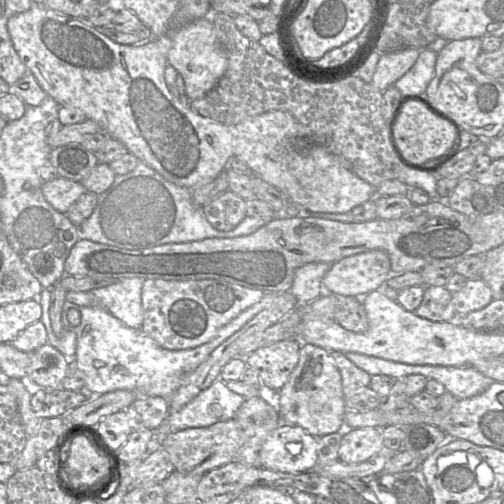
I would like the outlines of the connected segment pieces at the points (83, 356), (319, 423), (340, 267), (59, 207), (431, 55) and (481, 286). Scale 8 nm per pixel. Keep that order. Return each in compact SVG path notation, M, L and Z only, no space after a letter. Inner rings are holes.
M282 292L265 293L258 303L221 327L209 342L185 350L172 351L160 347L142 329L127 327L101 306L82 307L65 301L61 318L69 323L67 314L70 309L77 309L81 313L80 324L73 327L77 339L75 361L85 375L85 391L90 396L100 396L116 390L131 390L139 398L170 398L187 375L195 371L230 336L269 307L279 293Z
M302 344L299 361L279 390L278 412L281 422L300 426L316 438L334 432L343 435L345 411L342 378L331 352L313 344Z
M370 250L332 263L322 279L324 292L362 298L386 285L391 263L383 250Z
M58 177L43 182L41 186L45 200L57 211L65 214L86 189L81 182Z
M424 49L411 69L399 78L394 86L402 93L401 97L424 96L426 88L435 75L438 52Z
M481 278L467 280L459 291L452 293L452 304L457 318L480 310L492 301L491 289Z

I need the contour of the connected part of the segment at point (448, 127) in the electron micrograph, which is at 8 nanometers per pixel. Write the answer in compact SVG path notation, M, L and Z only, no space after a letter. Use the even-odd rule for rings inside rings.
M408 101L394 127L395 142L401 155L415 165L423 165L443 155L452 145L455 128L447 120L431 113L421 102Z

